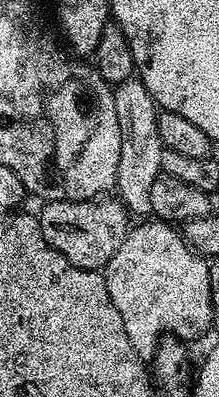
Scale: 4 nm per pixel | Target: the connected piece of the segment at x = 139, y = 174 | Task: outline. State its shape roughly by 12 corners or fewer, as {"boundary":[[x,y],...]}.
{"boundary":[[133,77],[115,84],[122,133],[114,191],[152,215],[162,174],[158,108]]}

